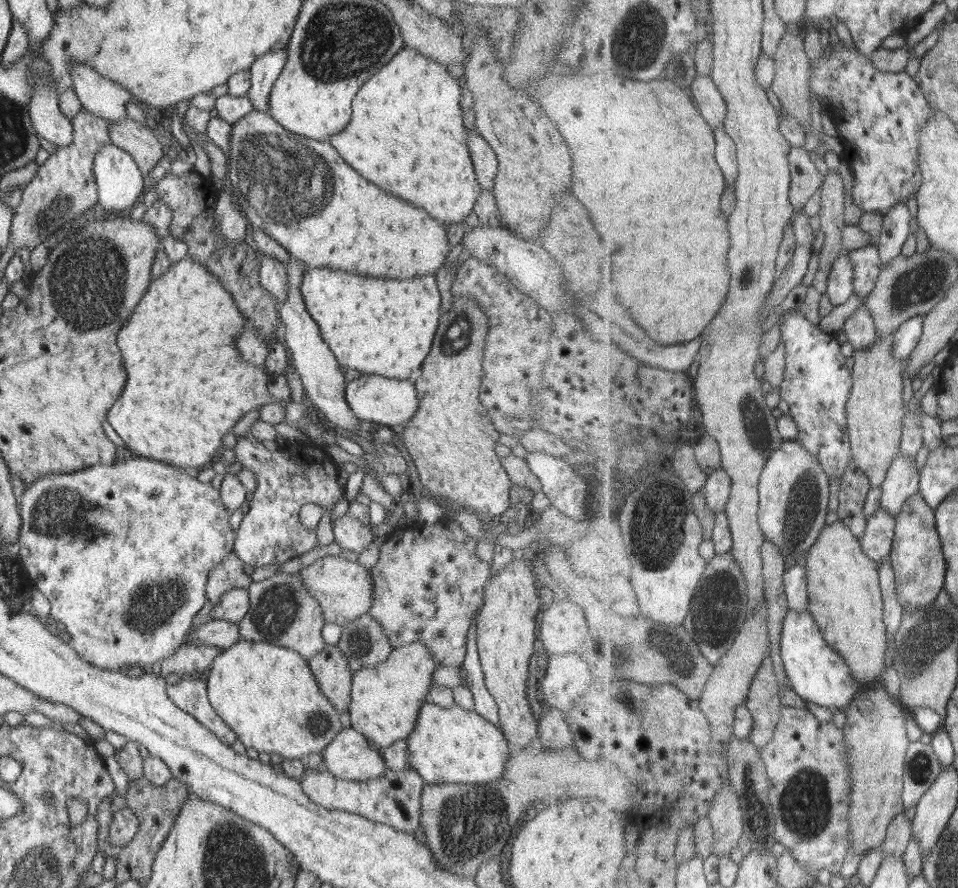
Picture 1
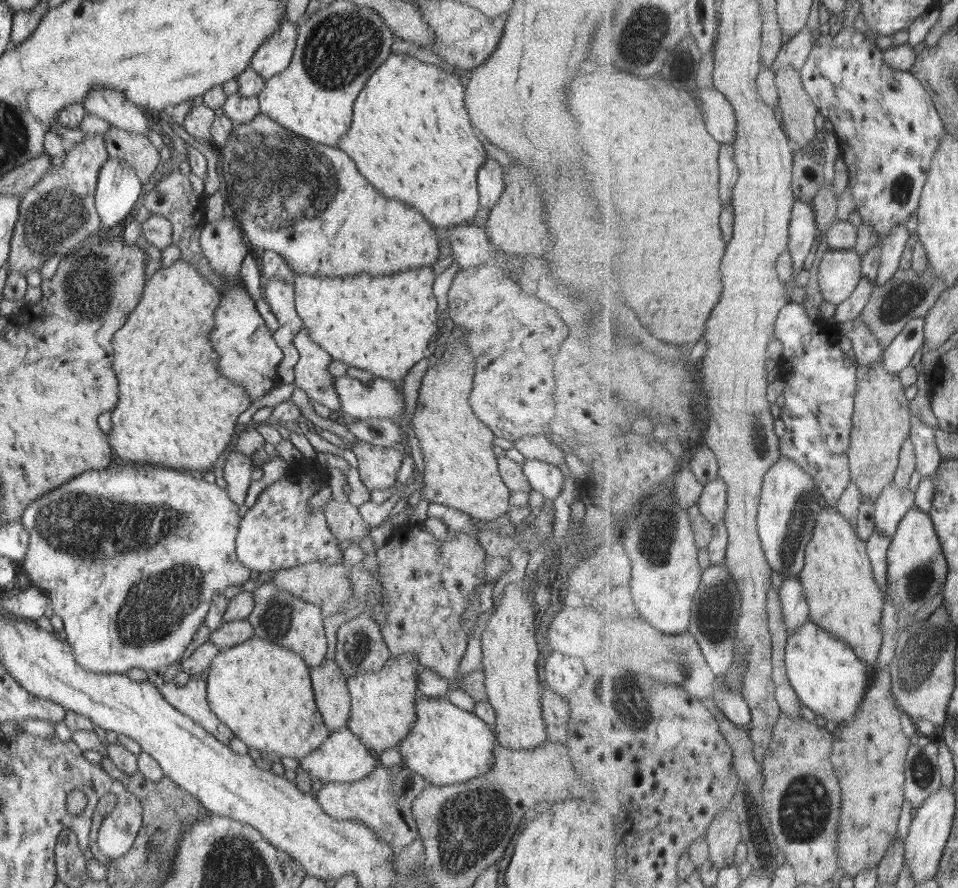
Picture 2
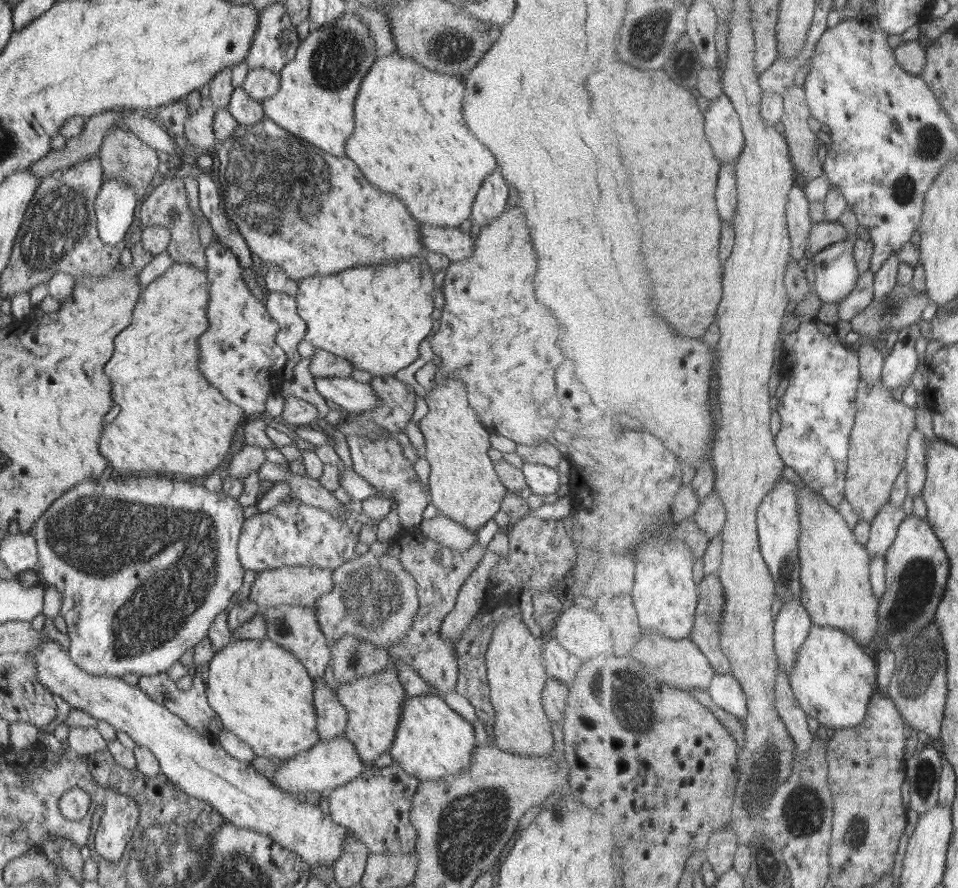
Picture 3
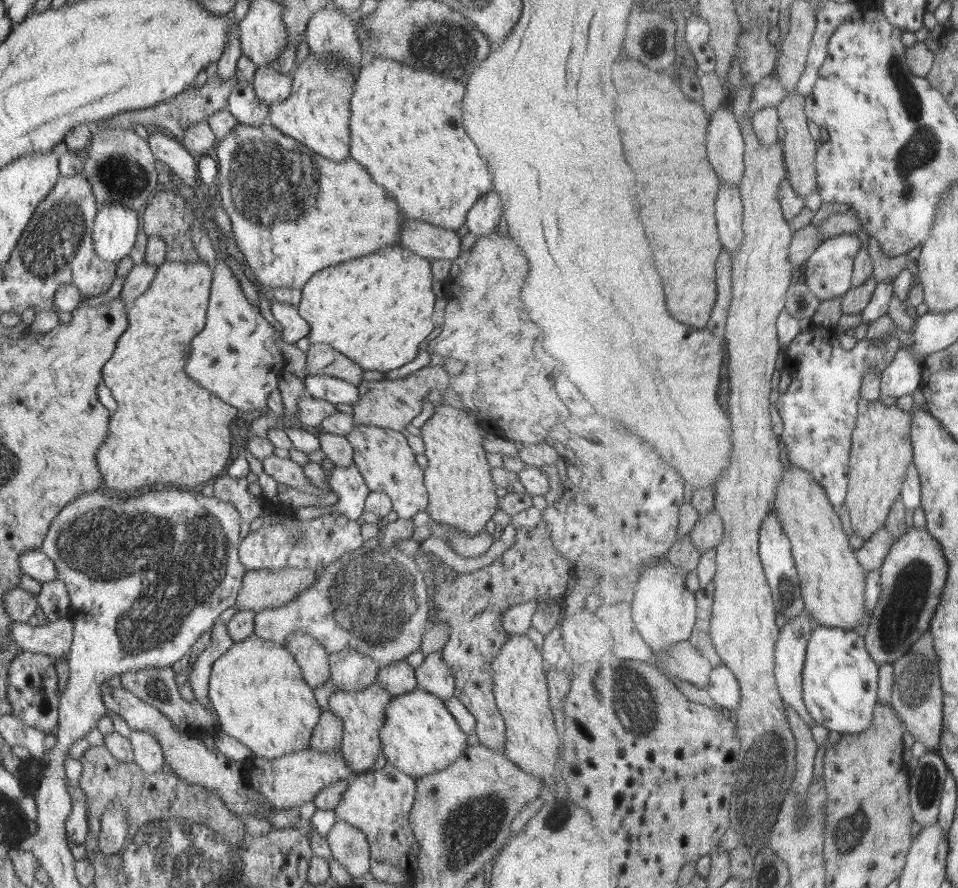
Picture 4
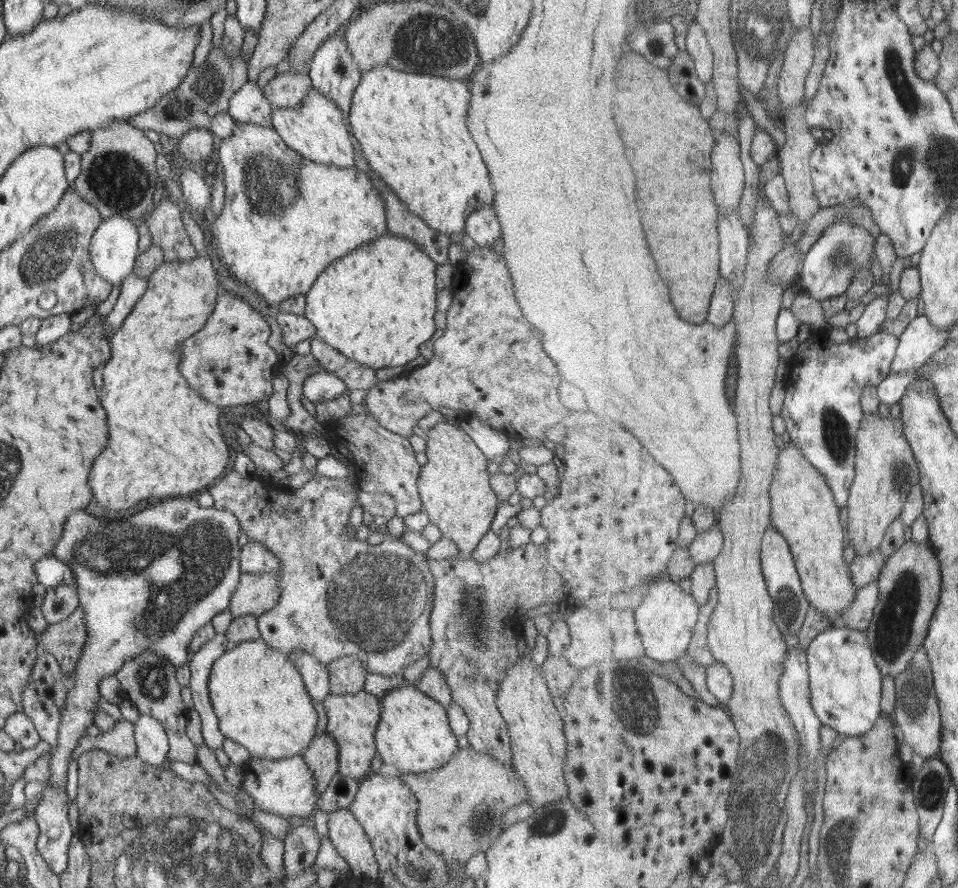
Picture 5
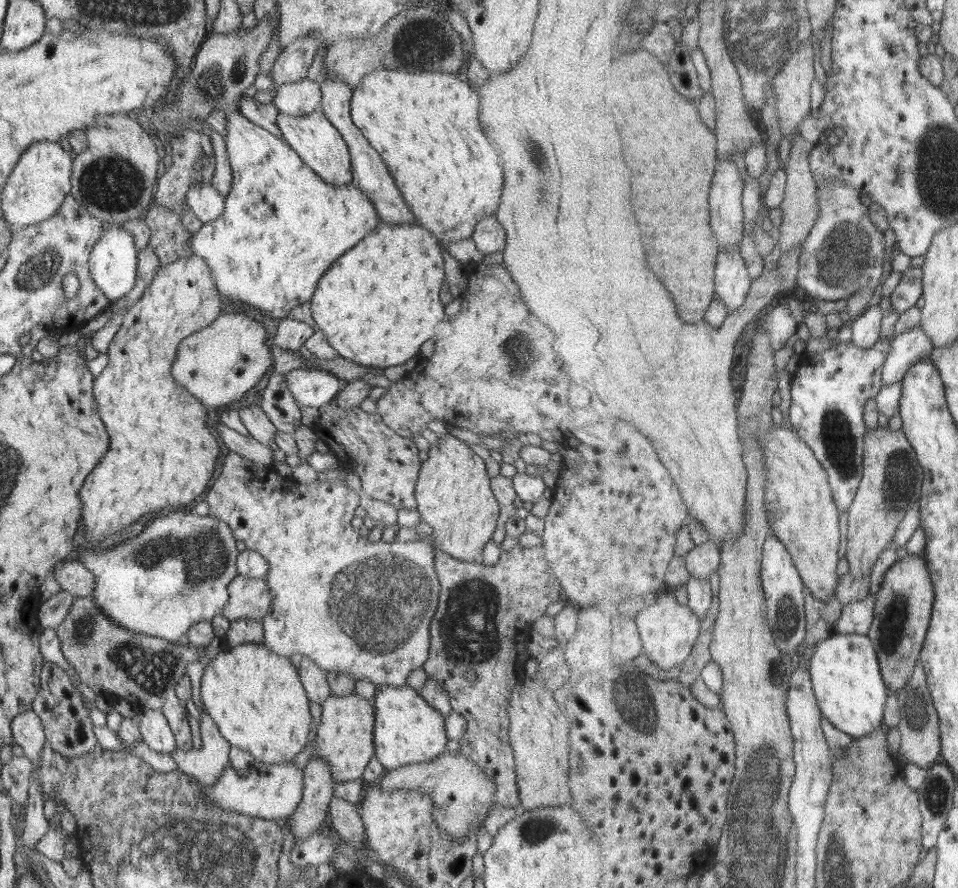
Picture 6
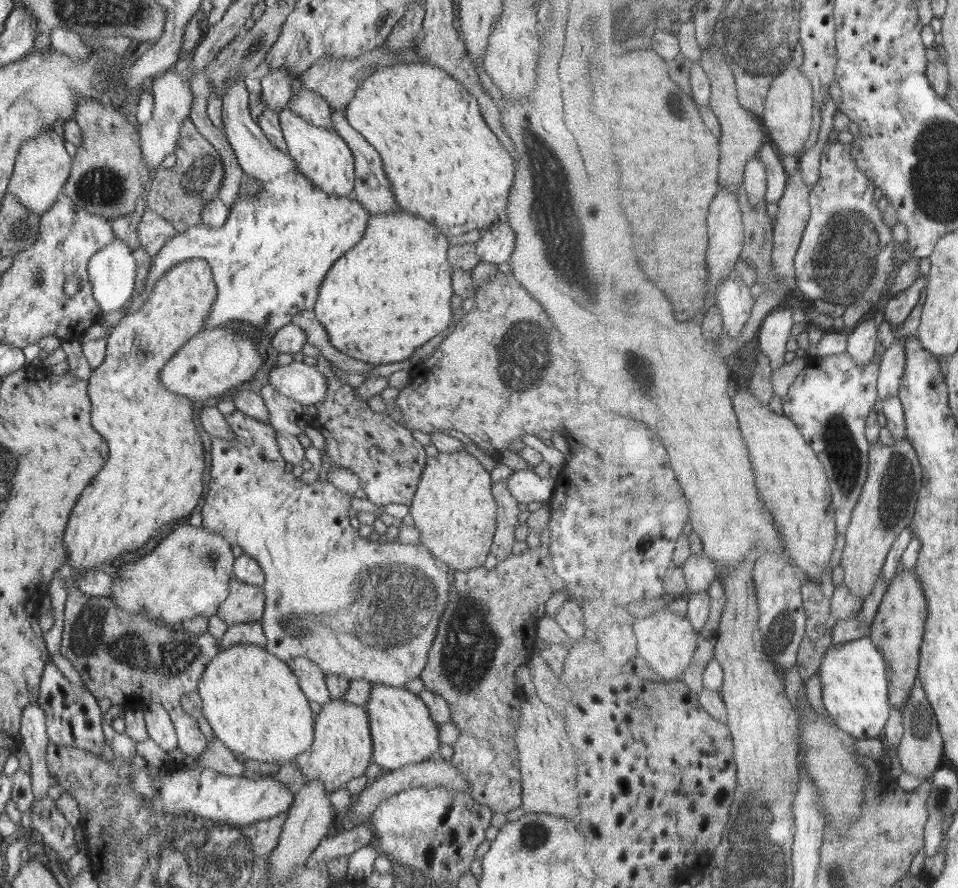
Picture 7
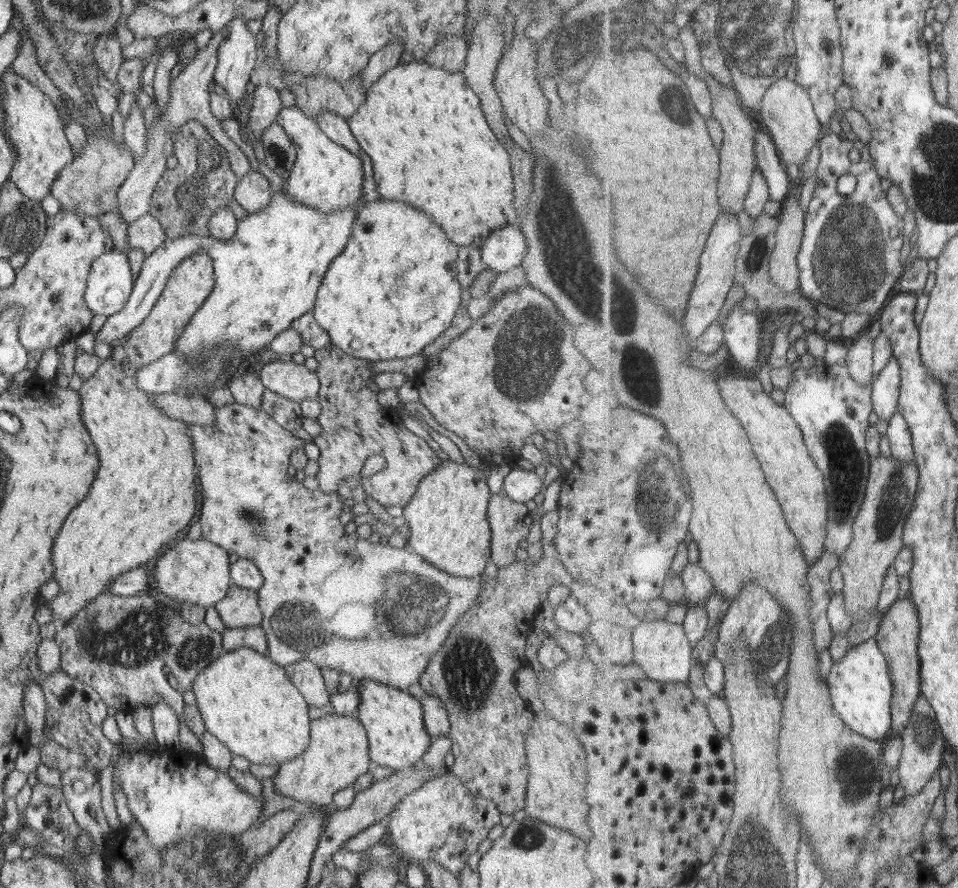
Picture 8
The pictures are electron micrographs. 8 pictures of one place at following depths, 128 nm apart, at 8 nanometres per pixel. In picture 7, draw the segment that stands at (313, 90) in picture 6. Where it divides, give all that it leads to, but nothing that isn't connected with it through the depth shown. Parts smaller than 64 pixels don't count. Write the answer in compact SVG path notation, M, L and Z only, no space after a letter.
M299 87L297 93L289 99L286 108L312 126L335 130L331 124L331 110L327 101L313 90Z

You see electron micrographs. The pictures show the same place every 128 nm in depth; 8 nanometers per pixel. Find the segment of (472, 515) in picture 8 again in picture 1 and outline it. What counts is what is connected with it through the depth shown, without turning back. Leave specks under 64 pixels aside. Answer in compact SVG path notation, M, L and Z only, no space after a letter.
M457 297L441 316L431 352L413 376L417 411L399 432L426 495L443 504L467 507L481 516L509 510L511 482L493 449L501 437L480 402L481 360L487 339L487 315L469 297Z

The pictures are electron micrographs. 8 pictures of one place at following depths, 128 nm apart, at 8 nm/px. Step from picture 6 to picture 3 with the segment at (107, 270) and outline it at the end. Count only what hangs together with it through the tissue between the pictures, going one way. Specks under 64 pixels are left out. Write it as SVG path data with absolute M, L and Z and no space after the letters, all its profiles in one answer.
M111 177L102 181L101 188L94 201L94 215L97 237L105 245L115 249L120 249L123 246L126 230L133 222L133 212L135 212L137 201L138 197L135 195L135 191L131 189L131 185L127 185L127 182L121 181L117 177Z

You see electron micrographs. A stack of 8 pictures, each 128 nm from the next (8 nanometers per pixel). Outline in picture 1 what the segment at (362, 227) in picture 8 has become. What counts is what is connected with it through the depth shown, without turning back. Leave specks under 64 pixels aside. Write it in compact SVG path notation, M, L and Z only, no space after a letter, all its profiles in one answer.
M315 267L303 272L299 282L299 293L303 297L307 313L317 325L321 340L328 346L339 365L362 374L401 380L411 379L418 373L437 330L441 306L433 276L397 282L355 276L343 270Z

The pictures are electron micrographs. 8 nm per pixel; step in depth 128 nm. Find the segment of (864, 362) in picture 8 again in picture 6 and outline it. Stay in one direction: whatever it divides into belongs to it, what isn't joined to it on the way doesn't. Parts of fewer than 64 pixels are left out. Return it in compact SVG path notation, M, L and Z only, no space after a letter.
M879 305L869 307L853 323L854 336L852 338L861 348L871 348L881 339L883 332L883 318L885 311Z

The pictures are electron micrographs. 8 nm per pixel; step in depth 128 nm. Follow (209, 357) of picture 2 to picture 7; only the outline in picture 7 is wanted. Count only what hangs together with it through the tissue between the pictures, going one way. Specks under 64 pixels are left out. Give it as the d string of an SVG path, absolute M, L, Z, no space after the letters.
M184 259L181 262L173 265L167 272L163 273L151 293L147 295L145 303L139 307L139 309L133 311L120 318L120 321L115 325L115 327L109 332L106 337L105 342L105 356L103 362L97 366L97 368L91 370L89 378L87 379L87 395L90 400L90 424L92 428L107 442L108 448L108 458L103 464L103 467L93 476L93 480L89 482L89 486L83 488L81 496L77 498L71 514L69 514L69 522L65 528L65 533L63 536L63 546L65 546L65 551L67 551L67 556L69 558L69 566L71 567L71 577L70 582L74 584L74 579L79 579L83 577L83 573L87 571L95 571L102 569L109 569L112 567L113 560L121 558L123 554L129 554L129 552L135 552L139 548L143 547L151 537L155 534L155 531L159 529L160 533L164 533L164 529L175 524L175 522L180 522L186 520L191 514L193 508L203 492L203 470L205 470L205 462L203 462L203 444L201 444L201 436L193 424L193 400L187 399L179 394L173 394L167 389L164 389L161 384L159 384L159 370L165 366L167 360L177 352L177 349L186 341L191 338L191 336L198 333L205 322L205 316L209 312L213 300L216 296L216 286L212 279L211 270L207 261L204 259Z

